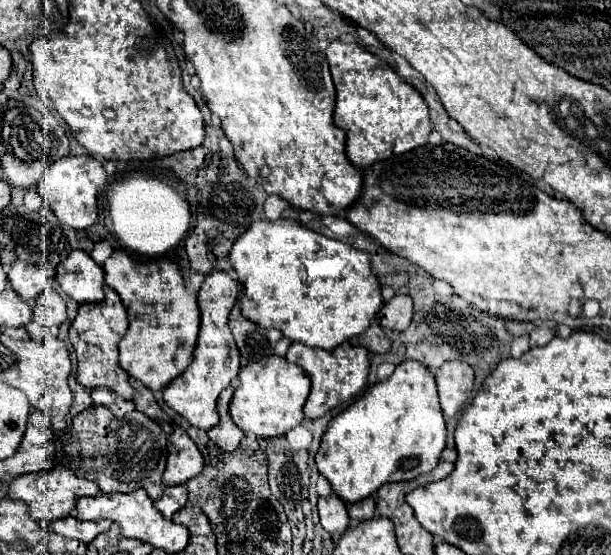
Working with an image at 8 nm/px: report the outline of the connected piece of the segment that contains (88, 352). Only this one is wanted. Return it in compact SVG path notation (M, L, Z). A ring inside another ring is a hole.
M108 288L106 298L102 302L88 302L78 308L78 316L70 324L70 342L74 346L78 358L76 378L86 388L106 386L122 398L132 398L132 386L128 382L128 374L118 364L118 342L128 330L128 316L120 296Z

